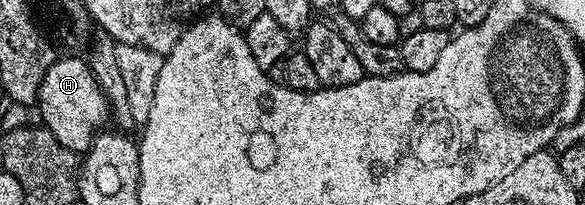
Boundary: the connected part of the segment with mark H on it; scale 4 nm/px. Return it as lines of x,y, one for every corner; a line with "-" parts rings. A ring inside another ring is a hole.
72,53
66,55
65,59
64,56
57,57
42,77
38,96
39,122
54,133
66,149
83,153
92,143
93,136
109,122
109,107
89,64
84,59
75,59

